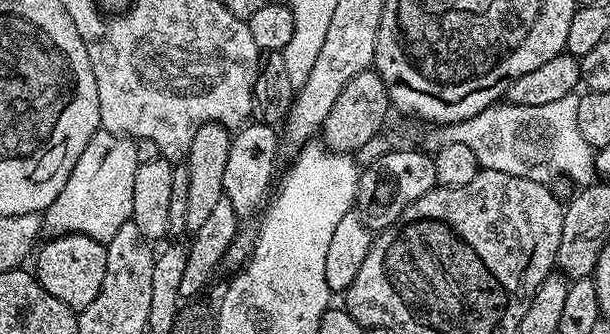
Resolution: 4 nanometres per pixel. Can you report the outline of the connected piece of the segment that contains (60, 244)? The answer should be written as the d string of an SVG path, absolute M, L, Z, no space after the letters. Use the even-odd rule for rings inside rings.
M63 234L45 242L38 247L33 265L33 273L41 288L45 288L49 296L57 296L57 300L70 310L78 312L89 308L89 304L97 300L97 292L101 292L101 284L105 280L106 245L84 234Z

